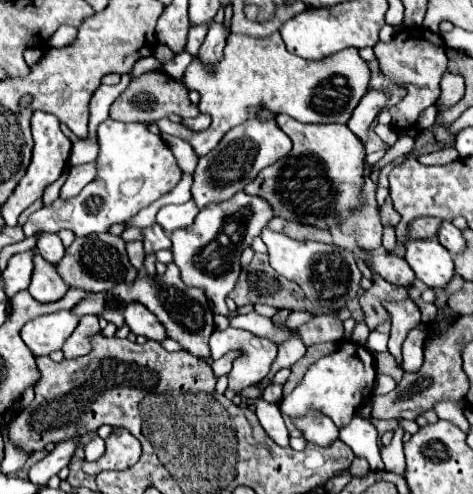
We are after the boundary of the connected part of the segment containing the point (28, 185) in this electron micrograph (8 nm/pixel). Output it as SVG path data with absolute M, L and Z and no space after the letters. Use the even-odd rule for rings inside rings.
M34 112L32 116L32 136L34 136L34 150L32 150L32 162L28 166L26 176L20 180L18 188L14 190L14 194L4 202L2 206L2 216L6 220L8 226L16 226L18 216L32 206L36 200L40 200L44 196L44 190L56 182L64 170L64 166L68 164L68 156L70 156L70 148L72 142L62 134L60 130L60 122L56 116L46 114L46 112Z

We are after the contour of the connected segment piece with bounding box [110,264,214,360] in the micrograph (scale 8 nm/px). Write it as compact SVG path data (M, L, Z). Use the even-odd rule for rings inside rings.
M168 264L168 270L164 276L154 276L154 278L142 278L142 286L134 286L134 284L118 284L110 290L112 296L116 296L122 304L124 300L136 300L140 304L144 304L158 320L160 324L166 328L168 338L176 340L182 350L200 356L204 360L210 358L210 350L208 350L208 338L212 334L212 310L208 306L208 300L204 296L202 290L198 288L188 288L182 280L180 280L180 272L176 264Z

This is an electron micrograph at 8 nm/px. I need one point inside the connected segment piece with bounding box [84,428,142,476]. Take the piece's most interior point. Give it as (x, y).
(122, 449)

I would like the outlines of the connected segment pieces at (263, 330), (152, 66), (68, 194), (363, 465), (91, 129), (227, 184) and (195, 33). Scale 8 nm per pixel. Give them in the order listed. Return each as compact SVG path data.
M250 312L250 314L244 314L244 316L240 316L240 314L232 316L232 318L230 318L230 326L232 326L232 328L244 328L244 330L250 330L250 332L254 332L254 334L258 334L258 336L272 338L272 340L278 342L278 344L288 338L288 330L282 330L282 332L276 330L276 328L270 324L270 318L264 318L264 316L256 314L256 312Z
M148 56L148 58L142 58L142 60L138 60L138 62L134 64L132 76L136 78L136 76L140 76L140 74L144 74L144 72L152 72L152 70L158 70L158 68L162 68L162 62L160 62L156 56Z
M94 162L92 164L82 164L82 166L72 166L70 172L68 172L68 180L64 182L64 186L60 190L60 198L62 200L74 198L94 178L96 178L96 164Z
M354 458L352 466L350 466L350 474L352 474L354 478L362 478L362 476L364 476L364 474L368 474L368 472L370 472L368 462L366 462L366 460L362 460L362 458Z
M127 73L122 76L121 81L116 84L116 86L106 86L106 84L100 84L100 86L98 86L96 94L92 94L92 102L90 102L90 120L88 120L88 136L86 136L84 140L88 140L88 138L96 136L96 128L98 128L98 124L100 124L102 120L106 120L106 118L108 118L108 110L110 110L110 106L112 106L112 102L114 102L114 98L119 96L130 82L130 73Z
M248 118L240 126L226 132L226 136L218 142L218 146L198 160L198 166L194 170L192 200L202 210L204 206L224 202L226 198L244 192L244 186L248 186L248 182L252 182L262 168L286 156L290 148L292 140L276 126L274 120L260 122L256 118Z
M202 24L202 26L192 26L190 32L188 32L188 44L186 44L186 52L190 52L192 56L198 54L204 38L206 38L206 32L208 32L208 26Z

